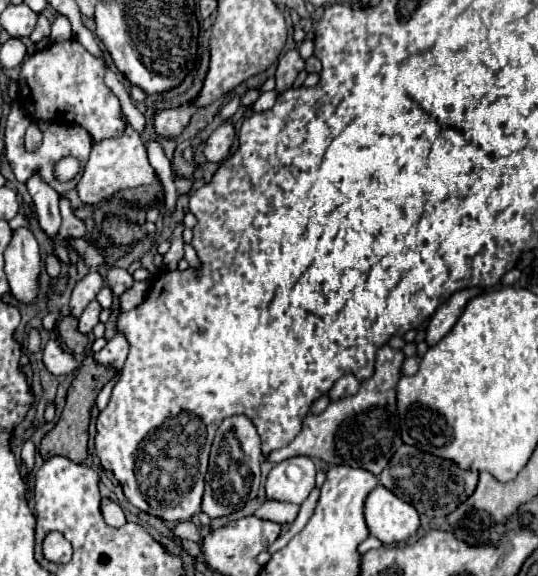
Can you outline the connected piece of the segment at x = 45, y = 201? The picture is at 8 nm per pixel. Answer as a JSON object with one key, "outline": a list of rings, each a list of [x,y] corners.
{"outline":[[[37,174],[27,182],[27,190],[35,202],[41,228],[47,232],[47,236],[55,238],[59,234],[59,194]]]}

